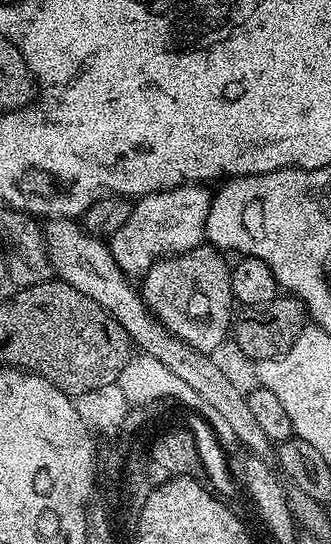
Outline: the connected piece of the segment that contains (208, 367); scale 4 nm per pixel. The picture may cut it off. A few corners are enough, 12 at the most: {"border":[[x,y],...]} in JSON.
{"border":[[79,222],[42,227],[55,274],[209,400],[241,448],[276,447],[211,354],[172,335]]}

